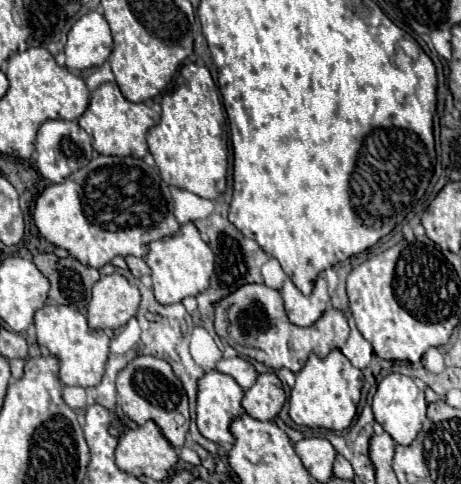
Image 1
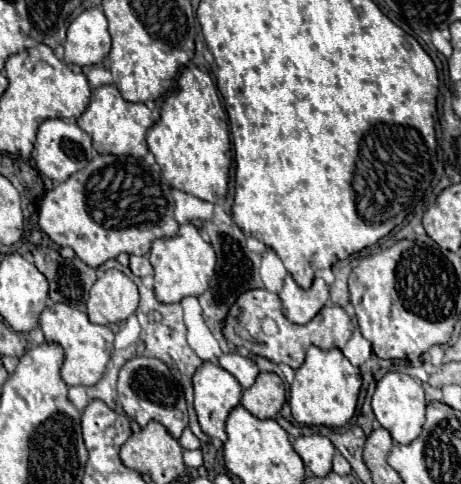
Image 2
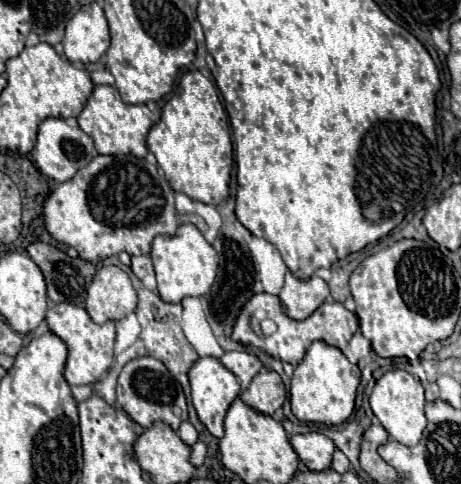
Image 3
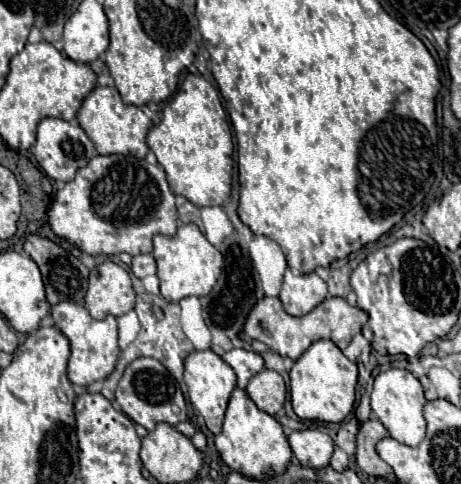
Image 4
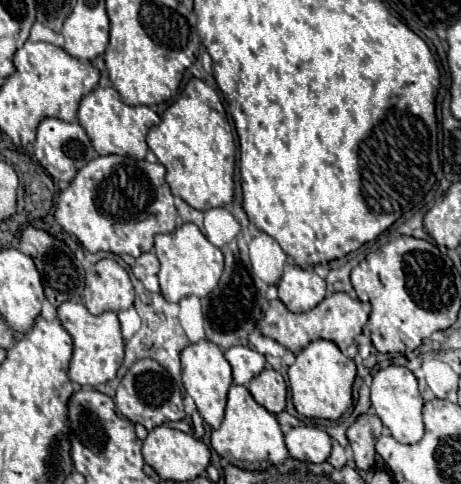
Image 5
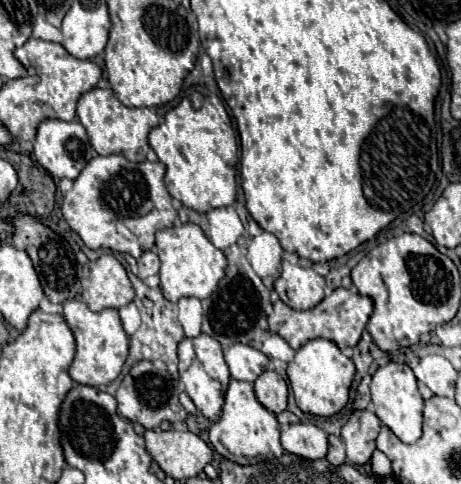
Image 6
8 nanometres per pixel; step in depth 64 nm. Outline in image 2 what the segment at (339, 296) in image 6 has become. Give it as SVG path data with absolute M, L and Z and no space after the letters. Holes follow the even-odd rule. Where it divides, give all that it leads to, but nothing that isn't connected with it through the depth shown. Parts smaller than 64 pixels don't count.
M248 290L244 292L238 302L240 304L240 326L244 328L244 332L256 342L262 344L262 356L280 364L288 364L290 368L300 368L306 356L306 350L316 344L322 350L330 350L330 348L344 348L348 338L354 332L354 322L352 318L344 312L342 306L336 304L328 304L324 306L324 310L320 310L308 324L294 324L290 322L284 314L282 314L282 304L278 294L268 292L268 290Z

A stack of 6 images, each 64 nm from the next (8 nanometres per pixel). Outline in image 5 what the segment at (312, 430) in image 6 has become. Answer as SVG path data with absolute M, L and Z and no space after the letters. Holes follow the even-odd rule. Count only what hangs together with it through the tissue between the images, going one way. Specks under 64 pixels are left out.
M296 426L288 430L284 444L292 458L304 462L324 462L332 450L332 438L316 426Z

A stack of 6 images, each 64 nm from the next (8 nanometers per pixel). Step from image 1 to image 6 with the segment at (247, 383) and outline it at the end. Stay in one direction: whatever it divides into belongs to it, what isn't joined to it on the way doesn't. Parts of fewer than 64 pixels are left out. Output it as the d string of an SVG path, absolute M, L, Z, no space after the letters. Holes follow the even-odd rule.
M234 344L224 352L224 358L232 378L246 382L254 382L268 366L268 356L246 344Z

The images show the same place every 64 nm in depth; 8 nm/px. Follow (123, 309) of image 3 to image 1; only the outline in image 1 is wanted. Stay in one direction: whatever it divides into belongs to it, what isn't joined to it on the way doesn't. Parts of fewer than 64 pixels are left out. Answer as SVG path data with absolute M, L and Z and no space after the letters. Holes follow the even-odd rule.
M112 272L94 284L92 300L88 304L88 324L100 330L116 330L136 316L138 304L140 290L122 274Z

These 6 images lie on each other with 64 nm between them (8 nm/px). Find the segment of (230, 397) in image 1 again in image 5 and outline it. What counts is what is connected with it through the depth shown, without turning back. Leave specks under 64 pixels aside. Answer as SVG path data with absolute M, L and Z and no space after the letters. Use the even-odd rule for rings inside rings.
M200 340L200 344L188 344L184 348L184 352L180 354L180 362L182 362L182 384L186 388L186 394L196 402L200 416L212 428L218 428L224 418L228 388L234 382L228 360L224 358L222 350L216 344L212 344L210 340Z

